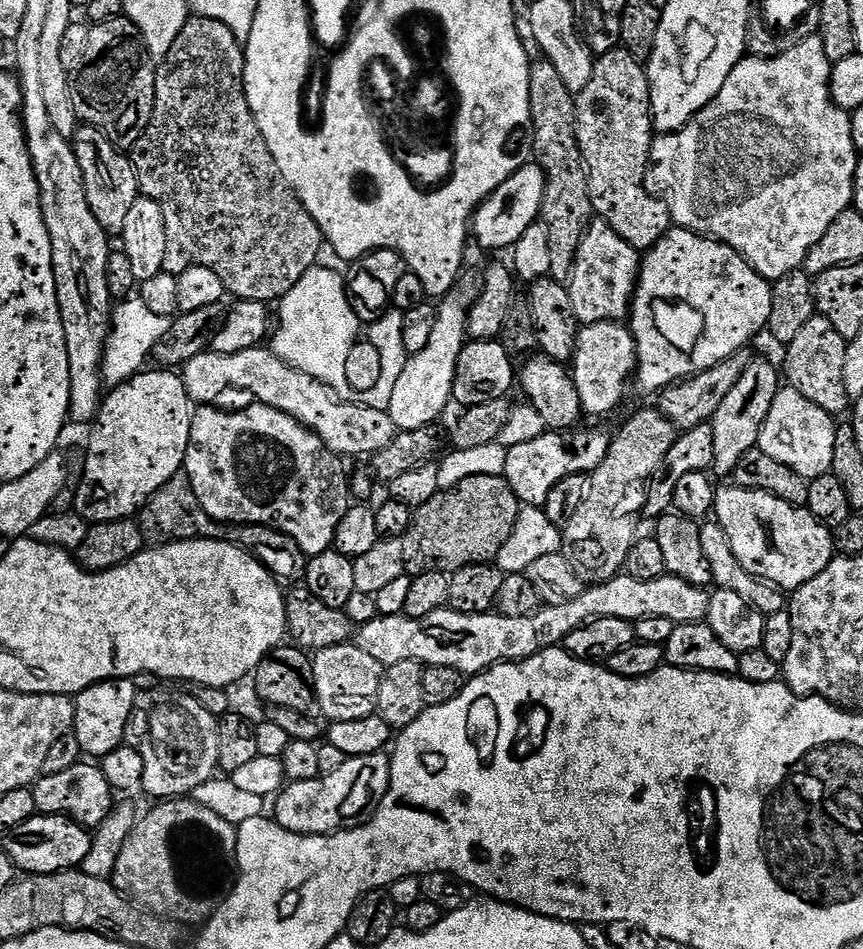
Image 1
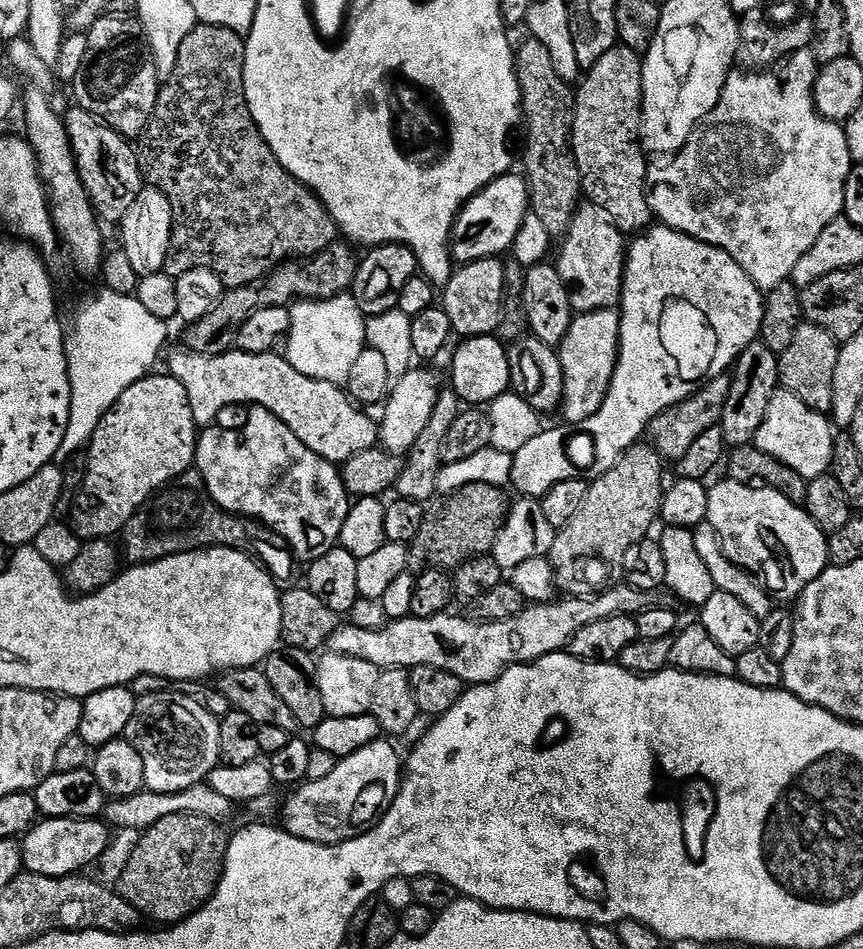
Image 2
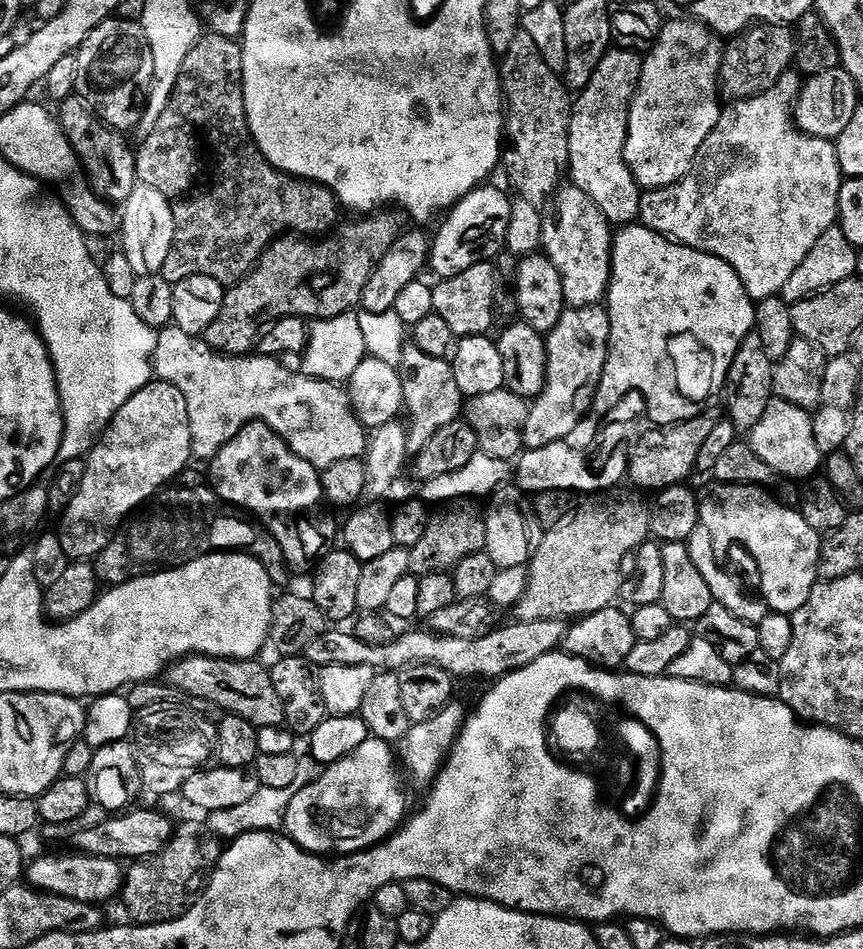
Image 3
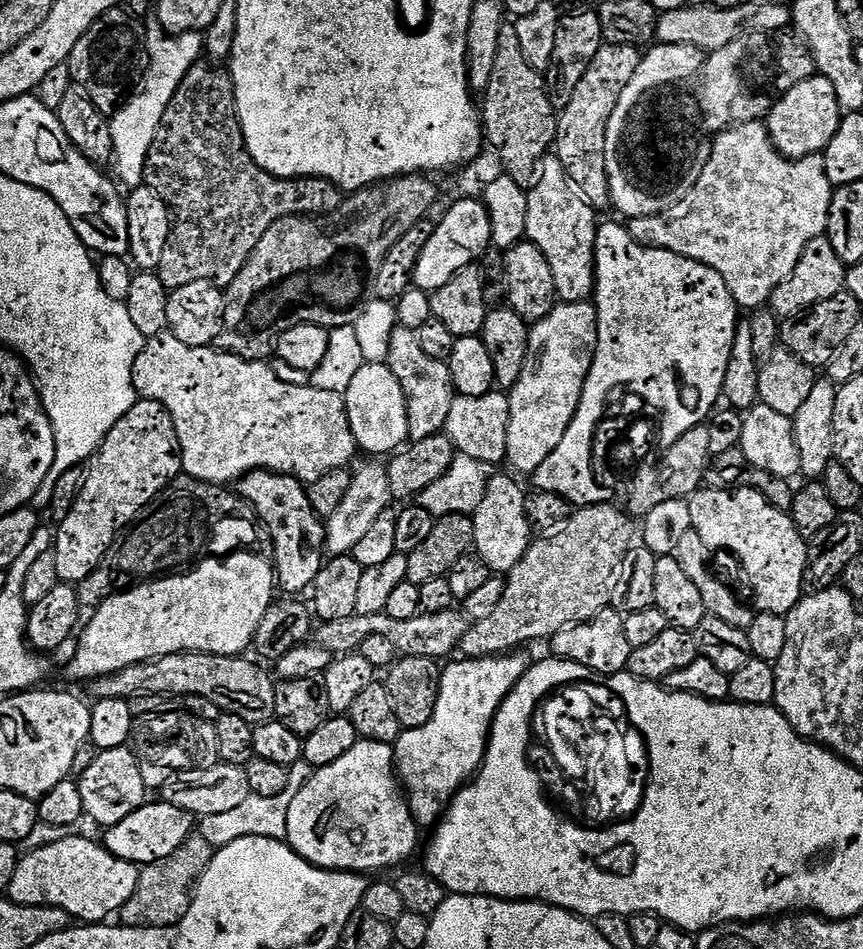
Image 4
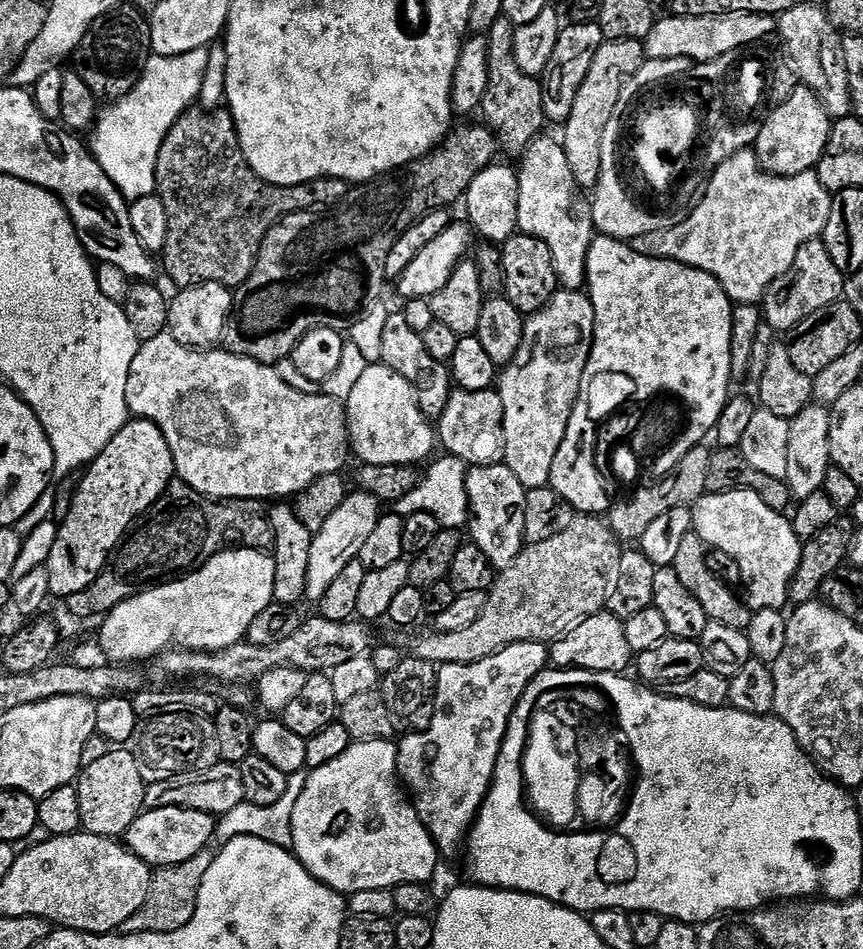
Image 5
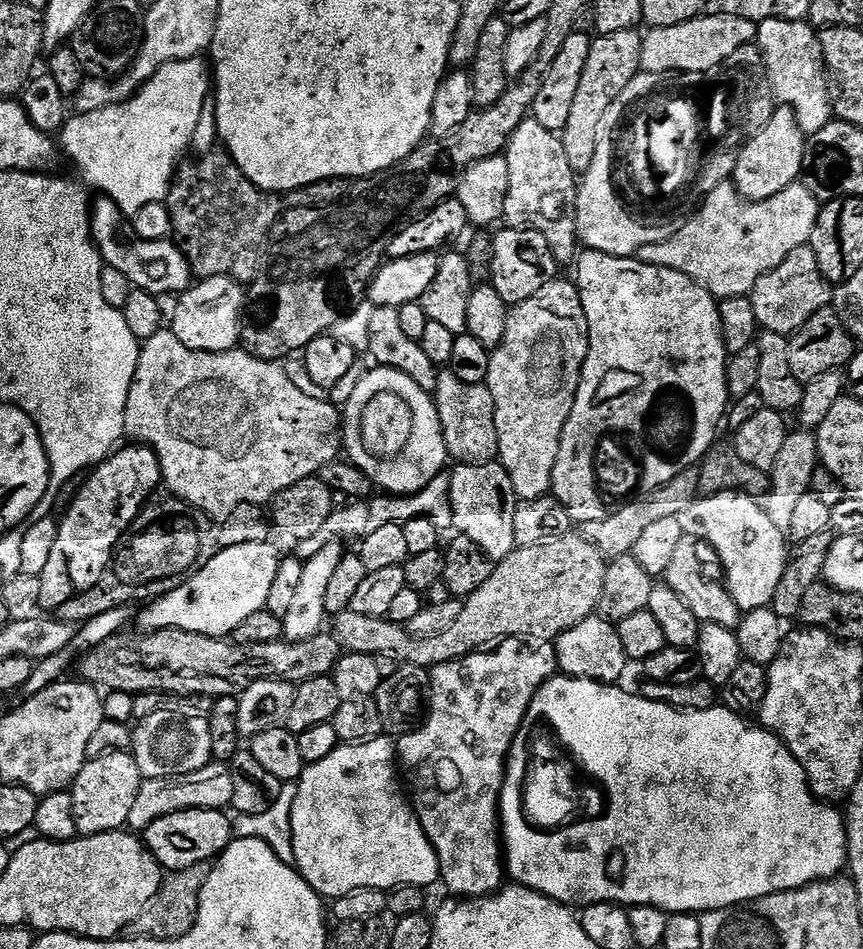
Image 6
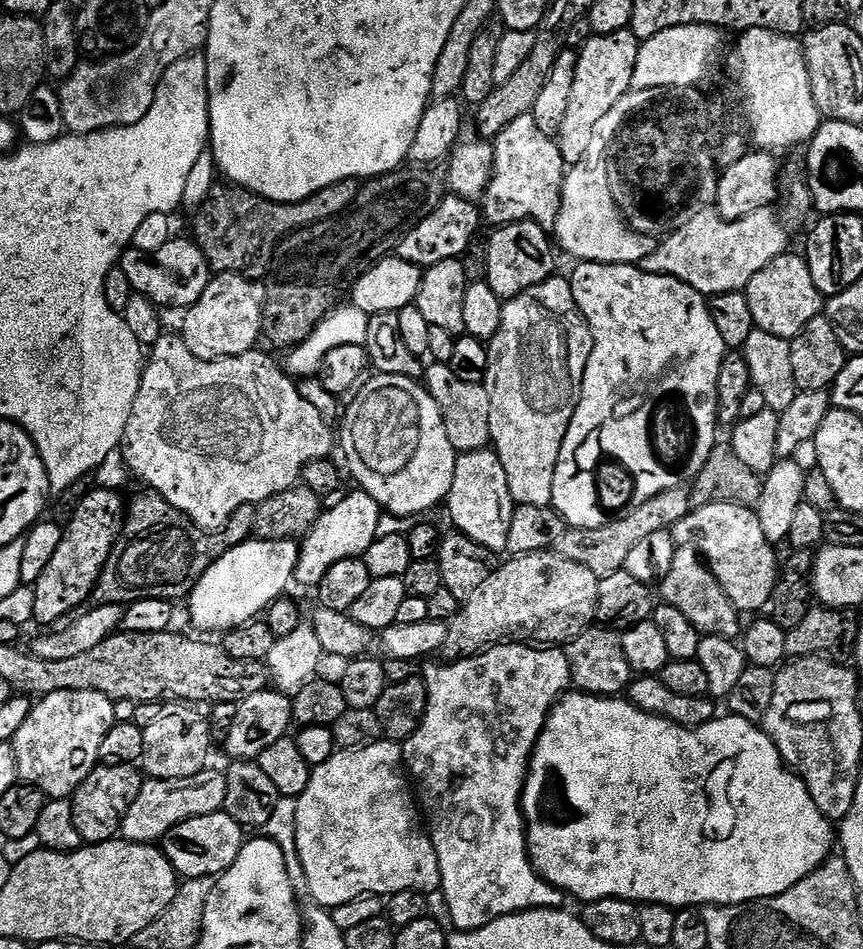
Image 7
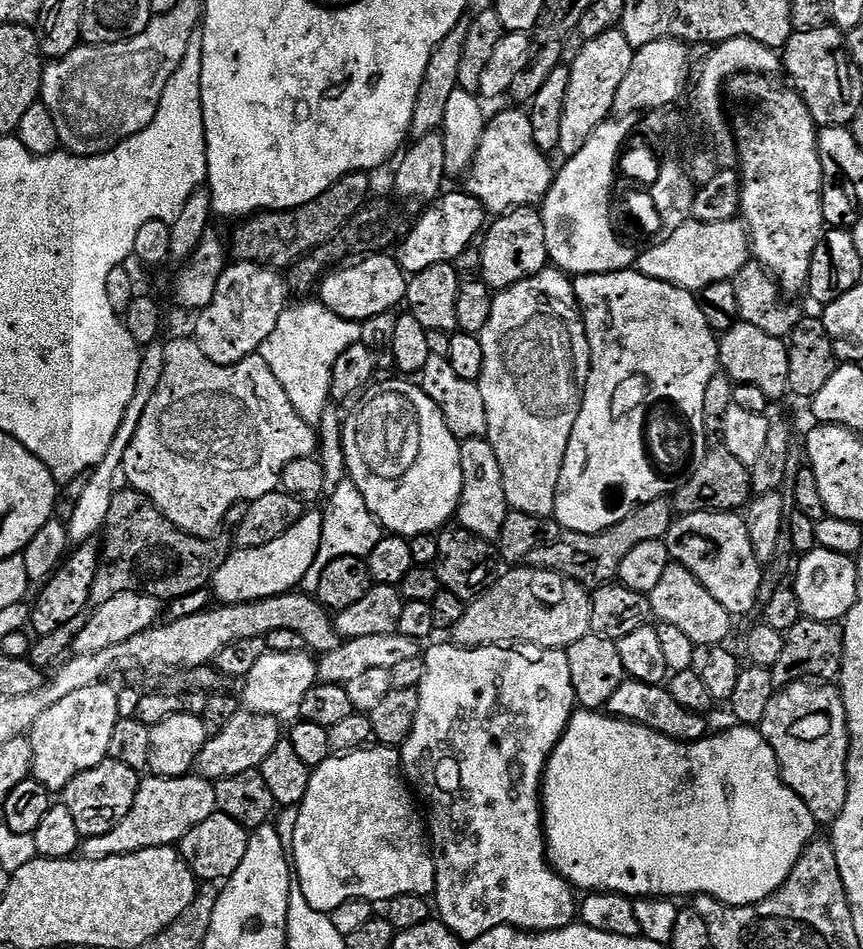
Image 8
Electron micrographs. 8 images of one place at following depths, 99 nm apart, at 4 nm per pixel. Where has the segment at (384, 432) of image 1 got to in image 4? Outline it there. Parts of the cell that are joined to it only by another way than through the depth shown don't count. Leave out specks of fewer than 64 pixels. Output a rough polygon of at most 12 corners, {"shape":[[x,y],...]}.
{"shape":[[165,330],[132,381],[183,471],[307,486],[358,456],[343,395]]}

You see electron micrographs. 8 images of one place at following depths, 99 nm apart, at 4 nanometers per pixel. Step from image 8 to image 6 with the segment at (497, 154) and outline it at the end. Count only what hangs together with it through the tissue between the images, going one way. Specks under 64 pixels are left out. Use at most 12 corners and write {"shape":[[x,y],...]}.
{"shape":[[534,119],[506,149],[503,219],[572,236],[578,173]]}

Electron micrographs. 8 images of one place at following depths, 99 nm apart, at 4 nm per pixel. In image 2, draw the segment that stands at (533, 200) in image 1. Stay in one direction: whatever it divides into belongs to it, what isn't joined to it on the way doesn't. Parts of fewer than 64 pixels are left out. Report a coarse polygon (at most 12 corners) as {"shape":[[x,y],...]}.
{"shape":[[491,180],[460,209],[450,241],[462,265],[511,249],[528,182]]}

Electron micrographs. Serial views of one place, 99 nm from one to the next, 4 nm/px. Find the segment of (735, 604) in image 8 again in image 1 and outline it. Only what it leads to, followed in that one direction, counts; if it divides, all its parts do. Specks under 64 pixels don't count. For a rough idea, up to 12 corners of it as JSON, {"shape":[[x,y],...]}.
{"shape":[[721,487],[714,520],[788,594],[834,558],[826,525],[765,492]]}

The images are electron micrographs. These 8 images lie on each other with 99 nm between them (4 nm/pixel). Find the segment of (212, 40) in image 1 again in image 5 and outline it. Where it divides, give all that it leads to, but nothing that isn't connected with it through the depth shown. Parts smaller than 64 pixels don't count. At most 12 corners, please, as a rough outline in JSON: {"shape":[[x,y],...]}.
{"shape":[[196,106],[158,150],[162,272],[239,288],[291,212],[349,181],[279,188],[227,110]]}

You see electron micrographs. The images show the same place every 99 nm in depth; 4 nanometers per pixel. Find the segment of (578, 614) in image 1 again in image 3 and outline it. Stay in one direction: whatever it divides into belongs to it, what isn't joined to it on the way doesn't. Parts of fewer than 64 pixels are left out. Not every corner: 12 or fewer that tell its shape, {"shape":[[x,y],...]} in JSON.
{"shape":[[563,620],[511,622],[459,640],[431,630],[370,646],[323,632],[302,653],[331,664],[399,670],[436,664],[495,682],[557,651]]}

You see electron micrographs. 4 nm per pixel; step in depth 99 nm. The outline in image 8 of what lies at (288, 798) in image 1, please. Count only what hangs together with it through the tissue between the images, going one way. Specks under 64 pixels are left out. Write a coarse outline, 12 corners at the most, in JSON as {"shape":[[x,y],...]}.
{"shape":[[392,746],[333,754],[290,860],[314,911],[431,897],[436,857]]}

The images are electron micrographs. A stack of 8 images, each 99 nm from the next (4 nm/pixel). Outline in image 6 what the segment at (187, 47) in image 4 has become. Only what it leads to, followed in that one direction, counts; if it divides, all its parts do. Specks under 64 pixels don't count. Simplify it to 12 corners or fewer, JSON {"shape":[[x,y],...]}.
{"shape":[[163,64],[131,100],[73,115],[86,175],[132,217],[165,203],[210,72]]}

